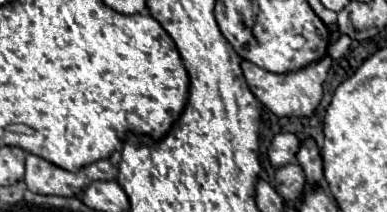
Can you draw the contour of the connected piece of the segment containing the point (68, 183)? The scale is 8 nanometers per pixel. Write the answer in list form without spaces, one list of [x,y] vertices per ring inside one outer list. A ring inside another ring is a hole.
[[[27,155],[25,161],[25,183],[29,191],[41,193],[41,195],[79,195],[89,187],[93,181],[109,181],[117,179],[117,169],[107,161],[97,161],[91,163],[77,173],[65,171],[37,155]]]

